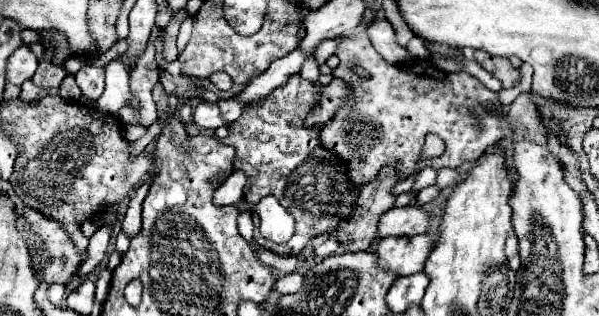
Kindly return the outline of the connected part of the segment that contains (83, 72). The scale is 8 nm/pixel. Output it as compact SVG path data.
M83 65L75 73L75 81L77 81L77 85L79 85L85 99L97 101L103 93L103 87L105 87L105 71L103 71L103 67Z

